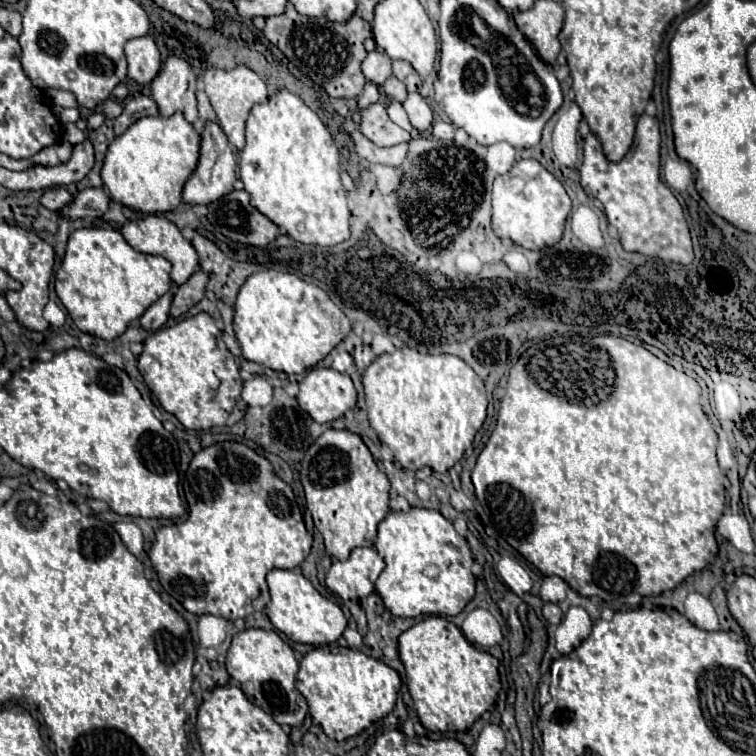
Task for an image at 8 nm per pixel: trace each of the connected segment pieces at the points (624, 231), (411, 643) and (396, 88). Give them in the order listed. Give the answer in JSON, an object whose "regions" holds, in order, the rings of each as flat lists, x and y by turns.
{"regions":[[[642,114,636,126,634,144,620,162,608,162,600,140,590,132,582,140,582,166,580,182,588,196,604,204,610,226,614,228,620,244,628,252,658,256,662,260,690,264,694,258,692,240,680,202,672,190,660,180,660,126,654,116]],[[430,616,402,632,398,654,406,668,406,684,416,714,430,732,468,730,494,704,500,692,498,660,468,644,460,628,442,616]],[[390,76,384,84,382,84,382,90,386,92,386,96,390,100,398,100,398,102,404,102,406,100,406,86,396,78,396,76]]]}

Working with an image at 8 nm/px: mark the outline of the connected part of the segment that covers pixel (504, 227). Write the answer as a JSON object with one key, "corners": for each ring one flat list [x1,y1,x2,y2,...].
{"corners":[[518,160,506,174,494,180,492,190,492,230,498,238,508,238,528,250,554,246,562,238,572,202,564,186,536,160]]}

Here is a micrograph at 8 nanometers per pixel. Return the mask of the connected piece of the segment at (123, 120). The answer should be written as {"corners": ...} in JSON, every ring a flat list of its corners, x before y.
{"corners":[[136,96,126,102,122,114,114,120,114,134,120,136,130,124,140,120,142,116,158,116,158,106,150,96]]}

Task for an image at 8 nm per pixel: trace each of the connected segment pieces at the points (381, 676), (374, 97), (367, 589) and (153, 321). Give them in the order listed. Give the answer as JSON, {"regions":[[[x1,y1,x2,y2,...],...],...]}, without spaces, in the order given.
{"regions":[[[320,646,304,654,296,676,296,688,304,694,310,716,322,726,326,736,346,740,392,712,400,690,400,676,384,662,358,650]],[[368,82,368,84,364,86,364,92,358,96,358,106,360,106,360,108,370,106,370,104,378,102,378,98,380,98,378,86,376,86,376,84,372,84,372,82]],[[354,548,348,560,332,560,326,586,344,600,360,600,374,592,374,582,382,570,384,560,374,548]],[[172,282,172,288,170,292,166,292,162,298,158,298,140,318,140,324,142,328,146,330,158,330,164,326,164,322,168,320,168,314,170,314,170,304,172,304,172,298,174,298,174,292,178,290,178,284]]]}

